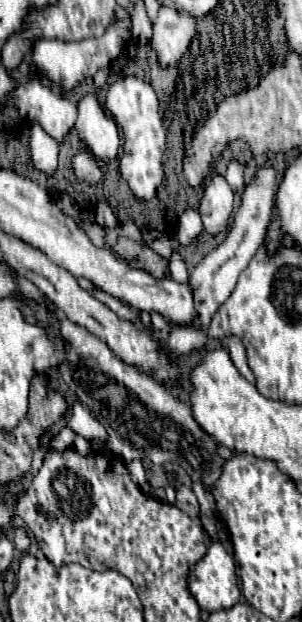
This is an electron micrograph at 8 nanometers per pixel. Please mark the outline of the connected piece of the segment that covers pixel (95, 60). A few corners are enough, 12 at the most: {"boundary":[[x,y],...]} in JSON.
{"boundary":[[131,22],[81,42],[39,40],[31,64],[65,90],[119,58]]}

